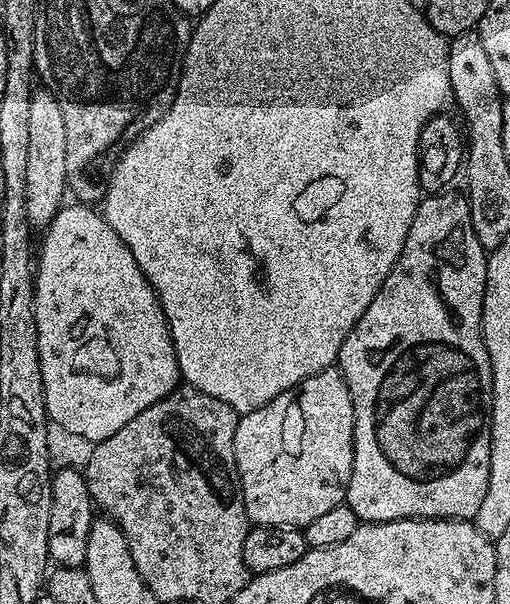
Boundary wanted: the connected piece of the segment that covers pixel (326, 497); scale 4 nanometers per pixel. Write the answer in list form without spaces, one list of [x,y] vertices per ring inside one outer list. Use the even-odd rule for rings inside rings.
[[[338,368],[323,369],[317,375],[305,379],[298,387],[277,395],[277,399],[269,399],[261,407],[242,414],[237,423],[237,431],[233,435],[233,455],[237,463],[237,471],[243,488],[243,498],[247,508],[247,520],[255,525],[290,525],[292,527],[306,527],[313,523],[313,519],[325,515],[325,511],[344,504],[347,499],[349,479],[353,475],[353,399],[349,395],[349,387],[345,383]]]

